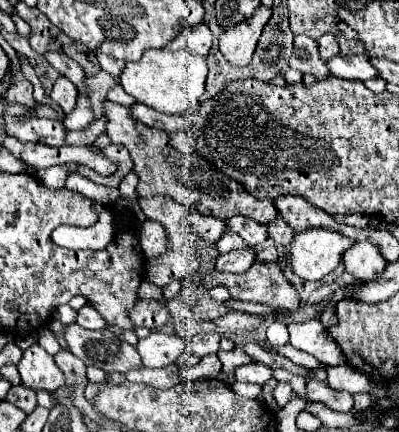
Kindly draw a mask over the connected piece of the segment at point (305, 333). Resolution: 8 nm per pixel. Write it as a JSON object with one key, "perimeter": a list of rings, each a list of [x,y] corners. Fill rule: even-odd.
{"perimeter":[[[322,310],[312,320],[288,324],[290,344],[298,350],[304,350],[304,352],[316,356],[322,364],[328,364],[328,366],[342,364],[338,346],[334,346],[332,340],[326,340],[326,332],[324,332],[320,318],[322,318]]]}

